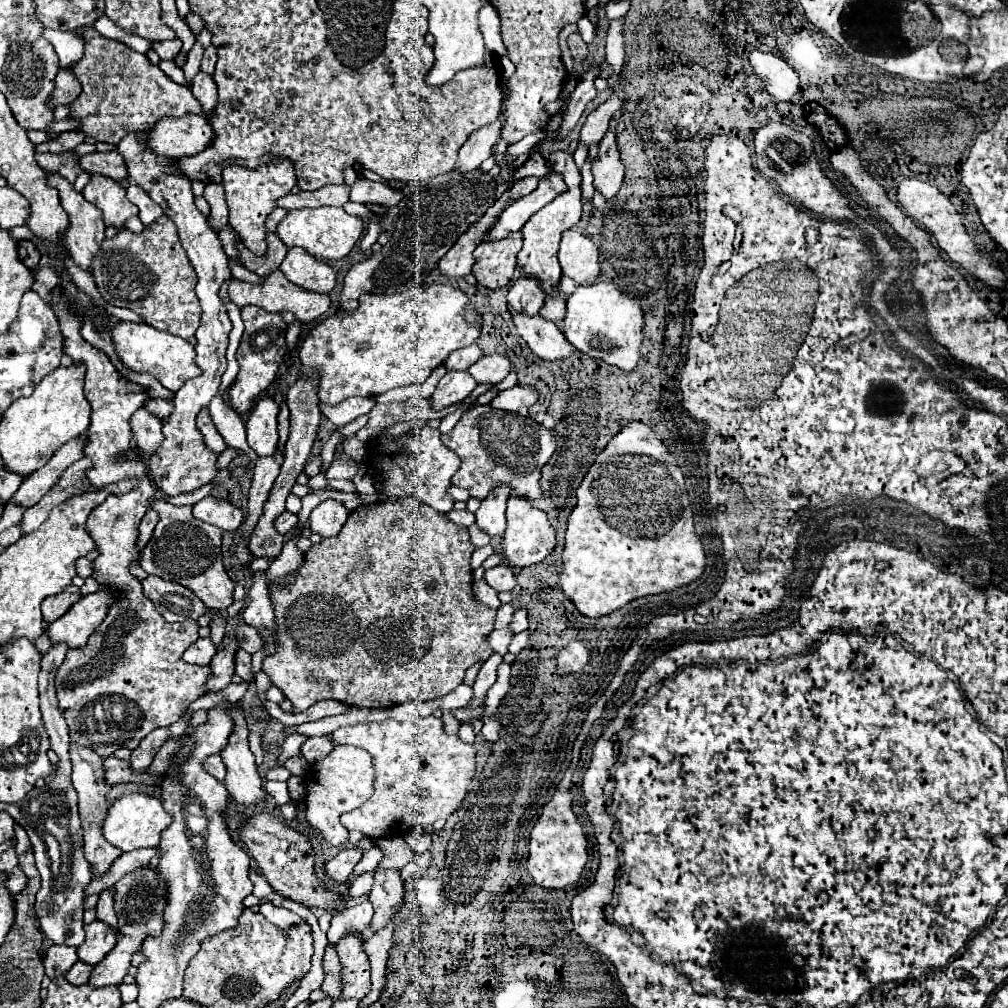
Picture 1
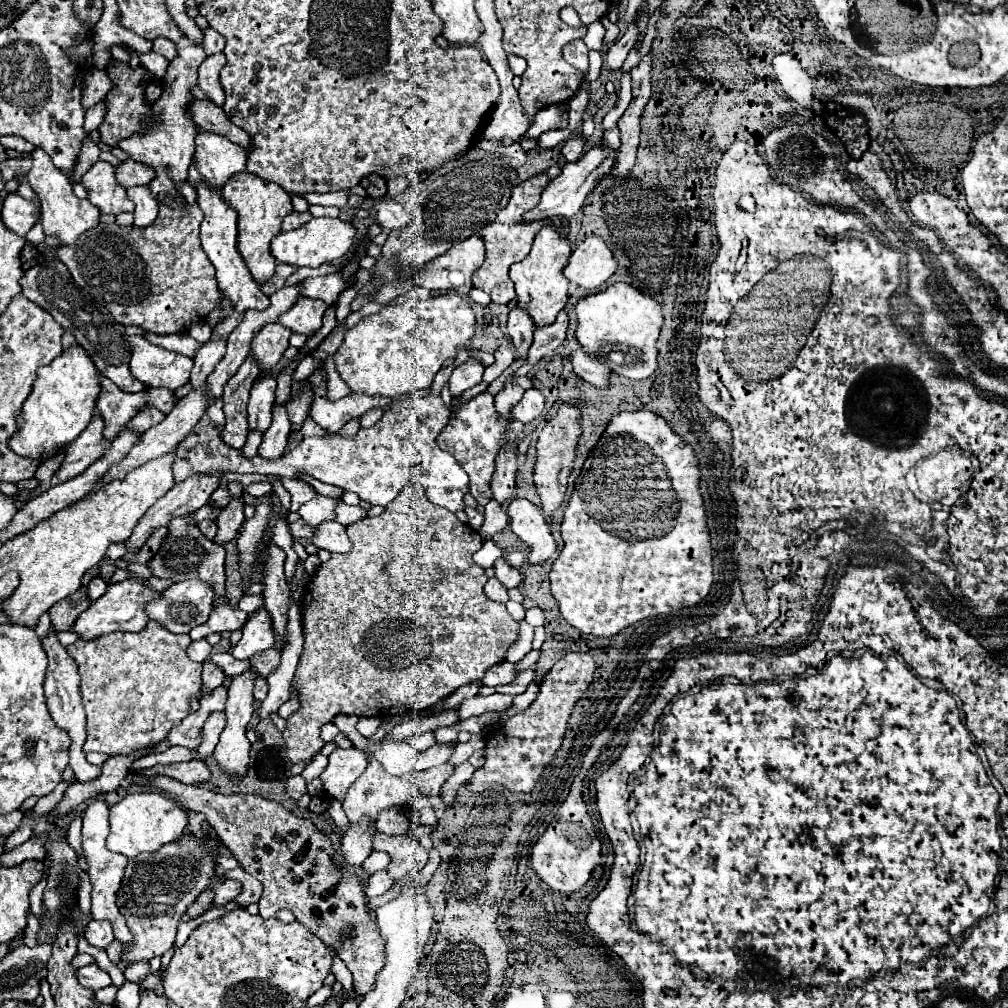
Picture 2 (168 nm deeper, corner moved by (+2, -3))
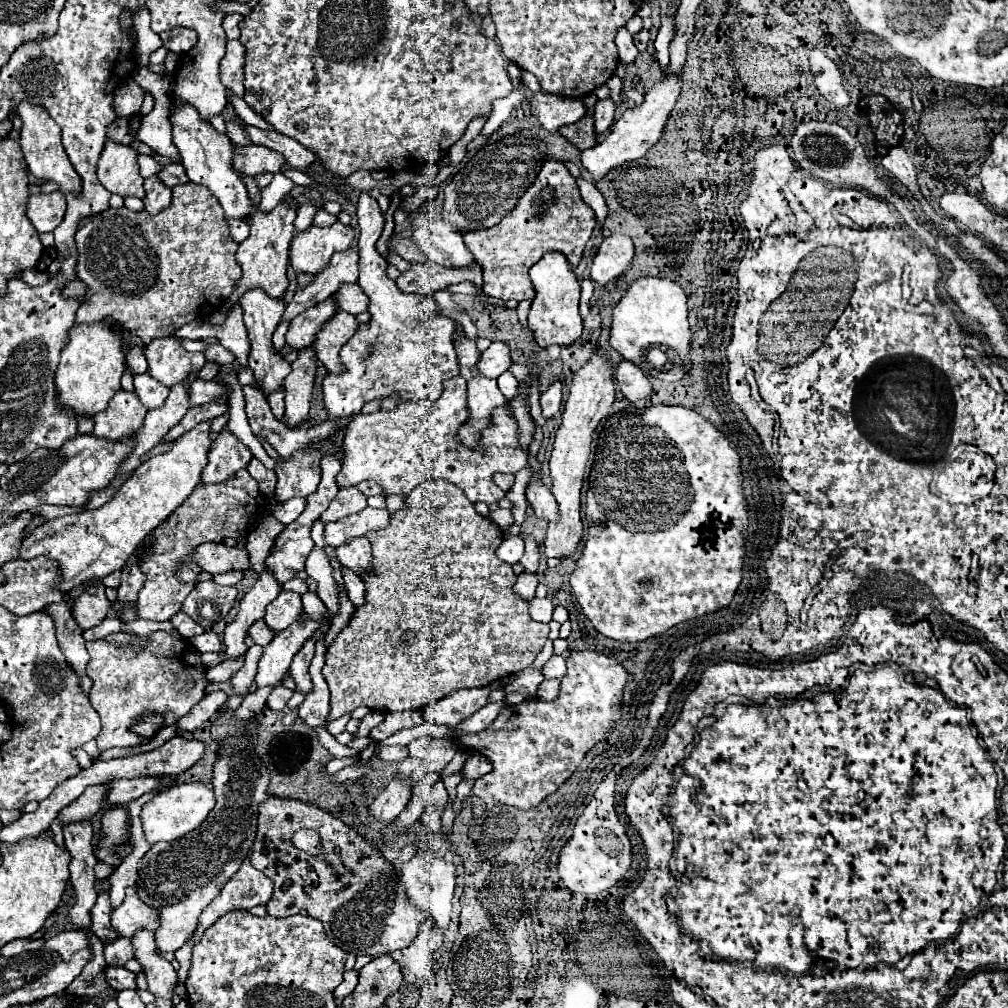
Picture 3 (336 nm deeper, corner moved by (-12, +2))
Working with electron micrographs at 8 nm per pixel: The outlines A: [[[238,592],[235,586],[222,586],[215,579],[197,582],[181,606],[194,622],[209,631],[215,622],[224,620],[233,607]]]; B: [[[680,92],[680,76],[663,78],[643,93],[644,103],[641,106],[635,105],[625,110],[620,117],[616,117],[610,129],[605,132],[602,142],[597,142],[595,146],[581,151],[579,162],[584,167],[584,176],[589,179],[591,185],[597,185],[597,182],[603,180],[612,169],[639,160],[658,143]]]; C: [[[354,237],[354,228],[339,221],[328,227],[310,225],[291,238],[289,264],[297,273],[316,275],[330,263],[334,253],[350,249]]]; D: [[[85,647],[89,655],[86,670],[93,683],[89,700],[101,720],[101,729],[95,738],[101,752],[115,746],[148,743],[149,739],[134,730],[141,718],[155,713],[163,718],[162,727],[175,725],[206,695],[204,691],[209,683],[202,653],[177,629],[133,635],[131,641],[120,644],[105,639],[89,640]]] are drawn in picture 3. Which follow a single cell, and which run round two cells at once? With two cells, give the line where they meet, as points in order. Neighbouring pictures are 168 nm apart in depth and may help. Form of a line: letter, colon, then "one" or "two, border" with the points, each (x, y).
A: one
B: one
C: one
D: one

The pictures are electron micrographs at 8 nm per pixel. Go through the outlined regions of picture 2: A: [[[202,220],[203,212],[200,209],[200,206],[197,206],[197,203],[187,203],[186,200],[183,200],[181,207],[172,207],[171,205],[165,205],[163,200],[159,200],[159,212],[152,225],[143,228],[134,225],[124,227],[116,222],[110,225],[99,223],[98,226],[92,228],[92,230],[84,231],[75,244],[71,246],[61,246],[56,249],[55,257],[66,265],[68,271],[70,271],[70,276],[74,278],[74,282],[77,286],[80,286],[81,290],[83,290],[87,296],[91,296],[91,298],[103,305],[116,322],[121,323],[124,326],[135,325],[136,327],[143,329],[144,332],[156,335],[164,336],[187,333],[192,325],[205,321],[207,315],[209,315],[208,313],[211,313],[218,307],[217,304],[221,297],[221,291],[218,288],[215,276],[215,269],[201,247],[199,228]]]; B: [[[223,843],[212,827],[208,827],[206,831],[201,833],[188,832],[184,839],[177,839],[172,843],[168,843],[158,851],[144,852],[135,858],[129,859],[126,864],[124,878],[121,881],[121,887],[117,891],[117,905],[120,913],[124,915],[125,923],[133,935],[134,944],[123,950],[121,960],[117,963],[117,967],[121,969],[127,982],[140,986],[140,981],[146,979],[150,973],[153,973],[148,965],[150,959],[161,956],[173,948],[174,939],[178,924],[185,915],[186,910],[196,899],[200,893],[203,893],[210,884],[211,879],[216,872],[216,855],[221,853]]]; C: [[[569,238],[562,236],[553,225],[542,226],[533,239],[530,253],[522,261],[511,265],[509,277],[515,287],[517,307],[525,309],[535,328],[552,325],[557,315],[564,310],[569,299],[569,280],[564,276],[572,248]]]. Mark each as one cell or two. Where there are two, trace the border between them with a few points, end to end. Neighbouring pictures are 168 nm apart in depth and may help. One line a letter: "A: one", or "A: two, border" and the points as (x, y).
A: one
B: two, border (148, 961), (132, 961), (123, 969), (123, 972)
C: one

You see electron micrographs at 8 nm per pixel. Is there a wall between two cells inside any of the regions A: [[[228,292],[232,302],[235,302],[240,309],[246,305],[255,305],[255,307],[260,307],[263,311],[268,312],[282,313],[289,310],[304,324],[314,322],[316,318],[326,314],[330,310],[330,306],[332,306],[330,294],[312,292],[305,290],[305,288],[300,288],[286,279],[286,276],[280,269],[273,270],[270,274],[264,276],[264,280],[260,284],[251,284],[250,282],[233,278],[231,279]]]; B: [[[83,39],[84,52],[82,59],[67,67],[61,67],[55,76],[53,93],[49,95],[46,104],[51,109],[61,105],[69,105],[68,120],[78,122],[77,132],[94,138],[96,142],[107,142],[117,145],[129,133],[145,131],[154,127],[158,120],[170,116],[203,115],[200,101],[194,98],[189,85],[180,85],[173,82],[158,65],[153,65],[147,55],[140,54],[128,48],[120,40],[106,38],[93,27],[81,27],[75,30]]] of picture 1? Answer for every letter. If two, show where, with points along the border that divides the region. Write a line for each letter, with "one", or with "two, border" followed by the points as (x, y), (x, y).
A: one
B: two, border (66, 69), (76, 78), (81, 87), (81, 91), (68, 104)

